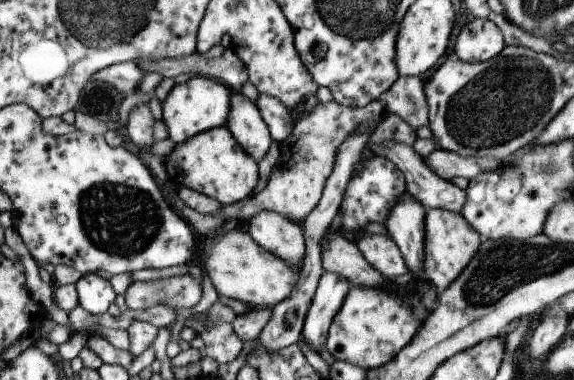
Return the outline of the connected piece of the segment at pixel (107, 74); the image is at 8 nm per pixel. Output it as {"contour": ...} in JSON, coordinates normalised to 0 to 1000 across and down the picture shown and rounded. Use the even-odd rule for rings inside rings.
{"contour":[[[220,161],[190,174],[164,195],[155,211],[172,211],[190,221],[216,253],[226,250],[240,237],[253,189],[233,161]]]}

